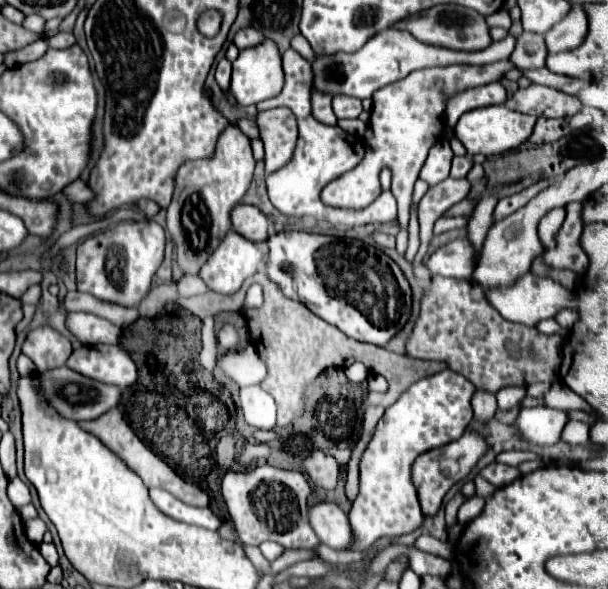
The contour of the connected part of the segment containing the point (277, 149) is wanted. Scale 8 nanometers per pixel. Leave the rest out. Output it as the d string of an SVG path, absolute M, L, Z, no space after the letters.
M273 108L257 112L255 122L265 146L265 170L275 172L289 162L297 142L297 122L289 108Z

